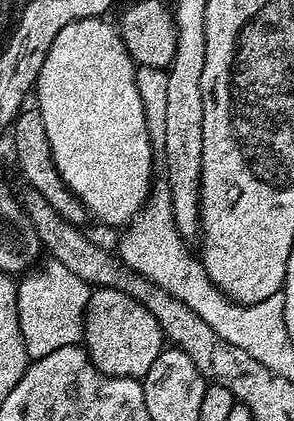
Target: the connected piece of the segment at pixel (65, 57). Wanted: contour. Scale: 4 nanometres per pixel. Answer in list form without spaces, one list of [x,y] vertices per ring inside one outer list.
[[[104,17],[75,20],[67,24],[65,28],[56,36],[54,43],[43,61],[42,70],[38,72],[37,83],[35,85],[35,96],[37,94],[36,109],[41,111],[43,124],[47,128],[47,140],[51,144],[53,159],[57,165],[59,176],[67,184],[67,188],[74,196],[84,204],[86,211],[93,214],[101,222],[106,222],[109,226],[124,227],[141,210],[141,205],[149,195],[153,178],[153,153],[155,147],[153,141],[149,139],[147,132],[147,120],[143,116],[143,100],[139,100],[139,88],[135,88],[135,63],[133,57],[127,52],[123,44],[118,27],[107,22]]]

